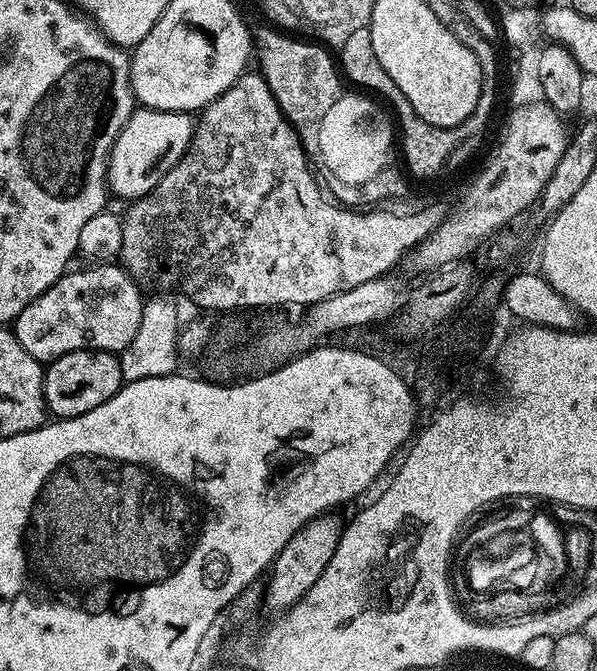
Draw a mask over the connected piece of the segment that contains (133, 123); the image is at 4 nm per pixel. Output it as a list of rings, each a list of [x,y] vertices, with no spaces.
[[[143,106],[137,107],[112,147],[112,157],[108,161],[108,187],[111,195],[135,202],[154,191],[158,182],[162,182],[166,173],[184,157],[186,150],[192,145],[197,125],[197,117],[190,112],[163,112]]]

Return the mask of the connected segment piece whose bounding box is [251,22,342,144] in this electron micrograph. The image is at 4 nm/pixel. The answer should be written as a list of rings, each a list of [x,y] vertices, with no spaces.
[[[263,23],[251,29],[254,56],[257,61],[260,59],[258,71],[266,86],[270,86],[270,94],[274,94],[282,114],[292,123],[301,144],[312,144],[312,116],[316,116],[316,112],[324,112],[324,108],[332,104],[332,96],[336,96],[336,82],[342,78],[337,61],[327,47],[297,38],[271,23]]]

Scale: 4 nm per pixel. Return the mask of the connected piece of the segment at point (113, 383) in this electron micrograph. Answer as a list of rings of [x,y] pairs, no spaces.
[[[93,348],[74,350],[70,354],[62,354],[62,358],[51,361],[45,367],[44,398],[48,402],[49,413],[55,419],[69,420],[70,418],[78,418],[82,414],[94,410],[94,406],[102,406],[102,402],[114,398],[114,394],[124,383],[119,355],[110,352],[96,352]]]

